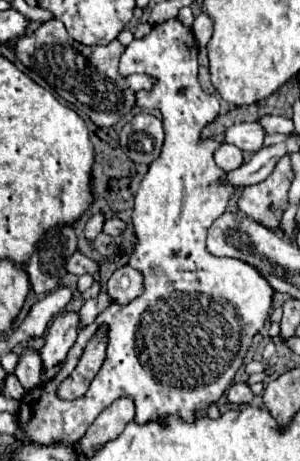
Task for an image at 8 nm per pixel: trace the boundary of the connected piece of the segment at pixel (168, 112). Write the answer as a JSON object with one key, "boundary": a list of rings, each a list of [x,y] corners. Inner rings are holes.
{"boundary":[[[177,19],[155,25],[147,37],[135,39],[125,49],[125,53],[121,55],[119,73],[145,73],[155,79],[155,85],[149,91],[137,93],[137,105],[143,109],[157,107],[163,115],[165,125],[163,151],[159,159],[151,163],[149,173],[145,175],[135,195],[133,207],[133,229],[137,235],[137,247],[131,253],[129,265],[145,275],[145,291],[141,297],[127,305],[111,303],[95,319],[93,325],[81,329],[63,369],[51,381],[39,385],[21,399],[19,425],[29,439],[39,443],[77,443],[87,431],[87,427],[95,421],[95,417],[119,397],[133,399],[135,419],[143,419],[143,423],[155,421],[163,415],[177,415],[183,421],[195,421],[197,413],[205,411],[211,403],[217,403],[219,397],[231,387],[233,377],[243,365],[243,357],[253,337],[259,329],[263,329],[265,319],[269,317],[275,295],[271,283],[253,265],[231,257],[215,257],[205,249],[205,235],[209,225],[225,211],[229,197],[237,191],[237,187],[223,185],[227,173],[219,169],[213,159],[219,143],[213,139],[199,139],[201,129],[219,115],[220,103],[216,95],[205,93],[197,81],[197,43],[193,33]],[[101,325],[107,327],[107,353],[101,371],[91,381],[89,391],[83,397],[77,397],[73,401],[59,399],[57,389],[61,381],[71,375],[85,345]]]}

